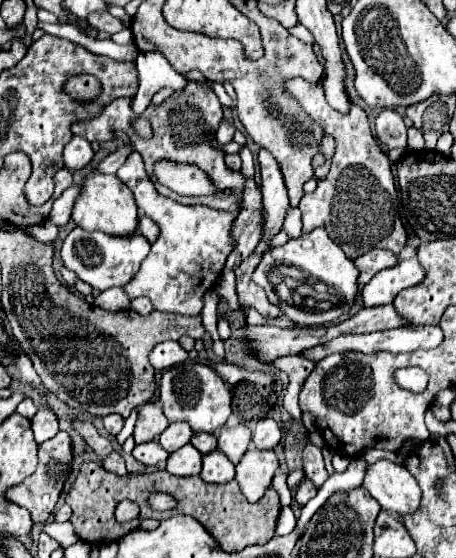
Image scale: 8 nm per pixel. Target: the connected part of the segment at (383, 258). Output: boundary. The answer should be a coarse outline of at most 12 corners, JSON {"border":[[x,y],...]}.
{"border":[[370,250],[356,258],[360,286],[376,272],[392,268],[396,256],[388,250]]}

